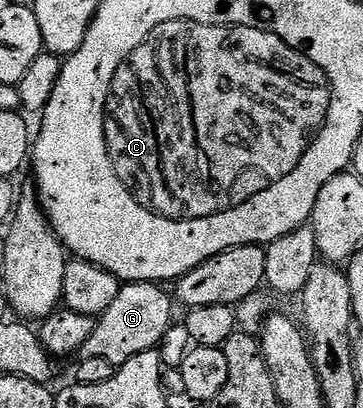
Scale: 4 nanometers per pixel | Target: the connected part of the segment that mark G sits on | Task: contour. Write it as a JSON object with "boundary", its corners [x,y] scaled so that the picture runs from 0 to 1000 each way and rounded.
{"boundary":[[[347,694],[328,701],[320,738],[298,748],[284,772],[267,775],[259,811],[231,836],[220,870],[226,880],[287,875],[287,885],[333,895],[364,885],[399,860],[421,860],[435,838],[468,811],[468,779],[482,745],[457,725],[460,706],[430,694]]]}

